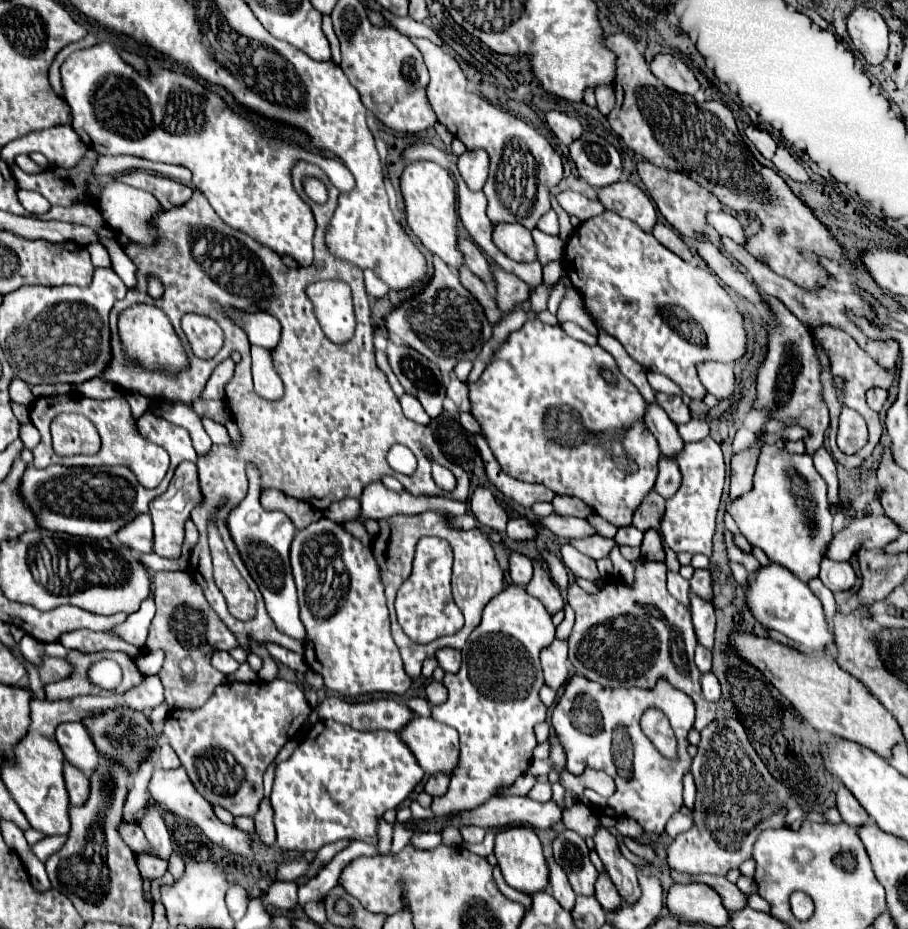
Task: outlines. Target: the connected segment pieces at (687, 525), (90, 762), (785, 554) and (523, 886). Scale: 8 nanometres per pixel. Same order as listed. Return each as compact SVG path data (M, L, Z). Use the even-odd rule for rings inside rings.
M707 436L705 440L685 444L681 452L675 454L675 460L681 470L681 486L679 490L667 500L665 514L661 518L661 532L667 546L675 552L689 552L689 554L705 554L711 556L711 538L715 532L715 516L723 492L725 480L725 462L721 446Z
M63 722L57 726L55 736L65 754L65 760L85 772L85 776L93 776L99 766L99 758L85 726L81 722Z
M765 444L759 450L753 490L733 502L727 510L739 526L739 532L749 544L759 546L767 558L775 564L785 566L803 582L817 578L819 562L825 546L833 538L833 516L829 512L827 482L819 476L807 454L787 454L783 444ZM793 478L803 480L803 496L793 494Z
M513 828L513 830L497 832L497 836L495 836L495 858L499 862L499 868L503 872L505 882L511 888L527 892L527 894L535 894L535 892L547 888L549 870L547 870L547 862L545 862L545 856L543 856L541 842L539 842L539 838L533 830Z

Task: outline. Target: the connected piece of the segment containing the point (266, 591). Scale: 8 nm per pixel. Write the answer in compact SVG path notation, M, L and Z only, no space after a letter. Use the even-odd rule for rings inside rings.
M241 502L237 508L233 508L227 516L227 528L231 532L231 538L249 570L253 580L257 582L265 606L269 610L269 616L273 618L275 626L285 632L287 636L293 636L297 640L305 640L305 626L299 618L299 603L291 566L289 566L289 544L295 534L295 526L289 518L285 518L283 512L267 512L259 502Z

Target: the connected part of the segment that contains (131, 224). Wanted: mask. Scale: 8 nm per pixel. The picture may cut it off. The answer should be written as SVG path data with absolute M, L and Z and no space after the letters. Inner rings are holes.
M113 180L111 184L107 184L107 190L103 188L101 196L105 198L101 198L99 210L107 226L129 236L135 242L151 244L155 240L151 218L155 212L159 212L161 206L149 192Z

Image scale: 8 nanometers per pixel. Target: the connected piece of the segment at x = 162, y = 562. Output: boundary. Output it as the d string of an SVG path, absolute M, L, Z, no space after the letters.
M143 554L141 560L145 560L149 570L153 570L153 572L157 572L157 570L185 570L187 568L187 560L183 556L179 560L167 560L157 554Z

